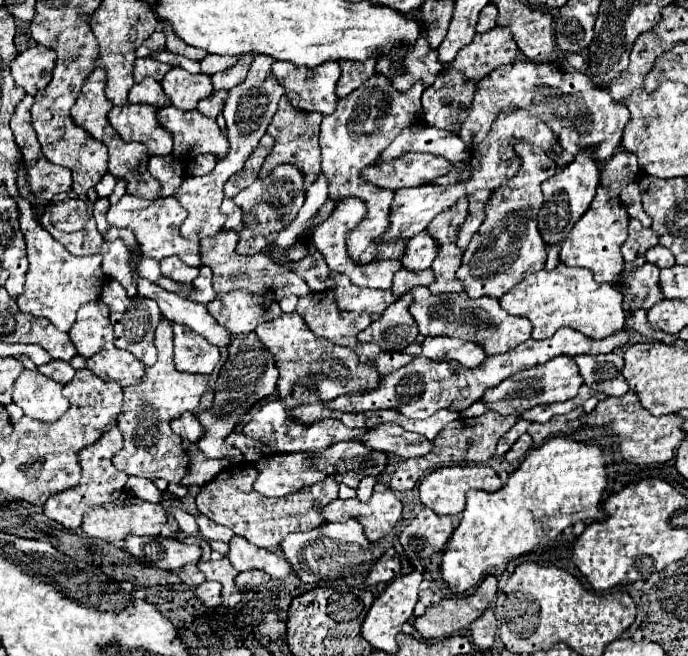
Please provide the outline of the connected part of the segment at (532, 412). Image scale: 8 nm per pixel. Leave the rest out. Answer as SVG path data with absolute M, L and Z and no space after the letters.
M550 403L546 407L544 405L536 405L534 409L526 409L526 413L522 413L520 417L522 419L528 419L532 423L546 423L546 421L550 421L558 413L556 407L558 407L556 403Z

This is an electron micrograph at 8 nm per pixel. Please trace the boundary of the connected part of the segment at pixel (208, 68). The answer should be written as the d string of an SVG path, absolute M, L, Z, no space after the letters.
M208 55L206 59L200 61L202 65L202 73L206 75L214 75L218 71L230 69L230 65L236 65L240 57L228 57L228 55Z

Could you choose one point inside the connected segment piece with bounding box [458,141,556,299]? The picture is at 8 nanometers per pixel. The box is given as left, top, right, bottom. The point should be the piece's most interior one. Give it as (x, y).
(507, 247)

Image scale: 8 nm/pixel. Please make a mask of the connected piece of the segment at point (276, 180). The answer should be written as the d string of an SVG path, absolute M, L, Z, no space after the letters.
M280 165L268 177L258 177L250 187L234 197L234 203L242 209L244 223L244 229L240 231L240 241L236 245L238 255L262 253L264 247L276 239L278 231L294 221L306 197L302 179L302 171L296 165Z

